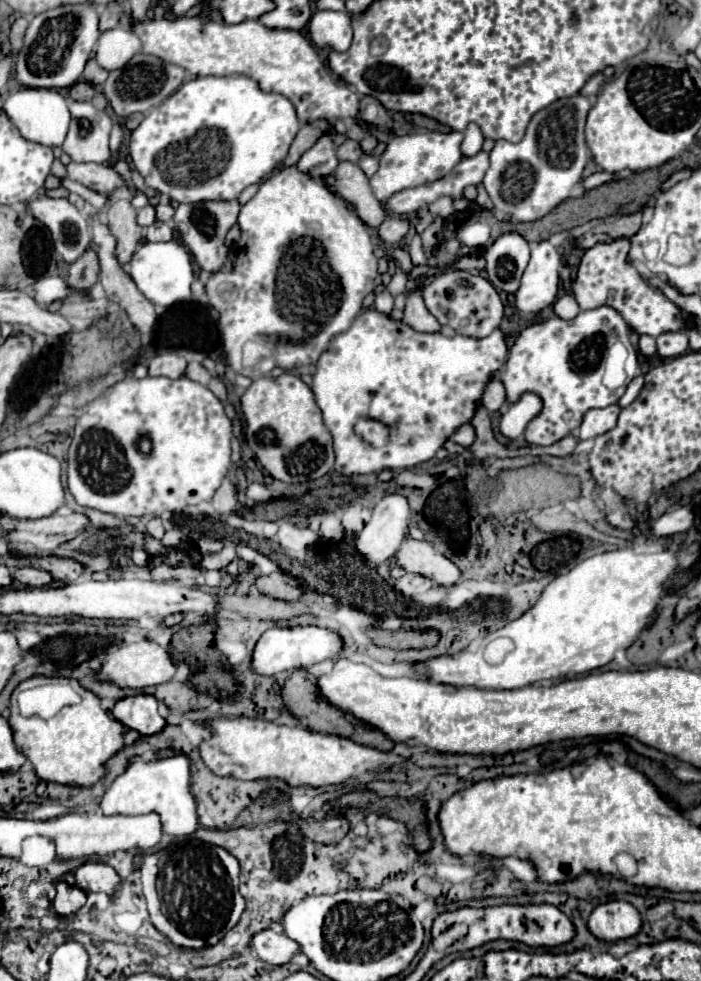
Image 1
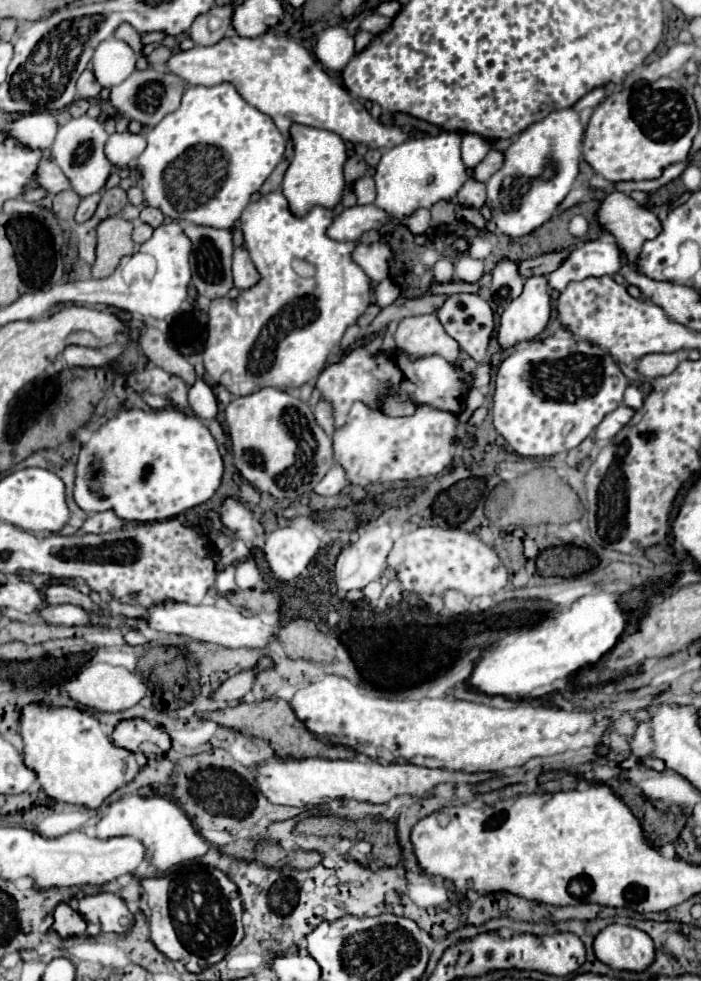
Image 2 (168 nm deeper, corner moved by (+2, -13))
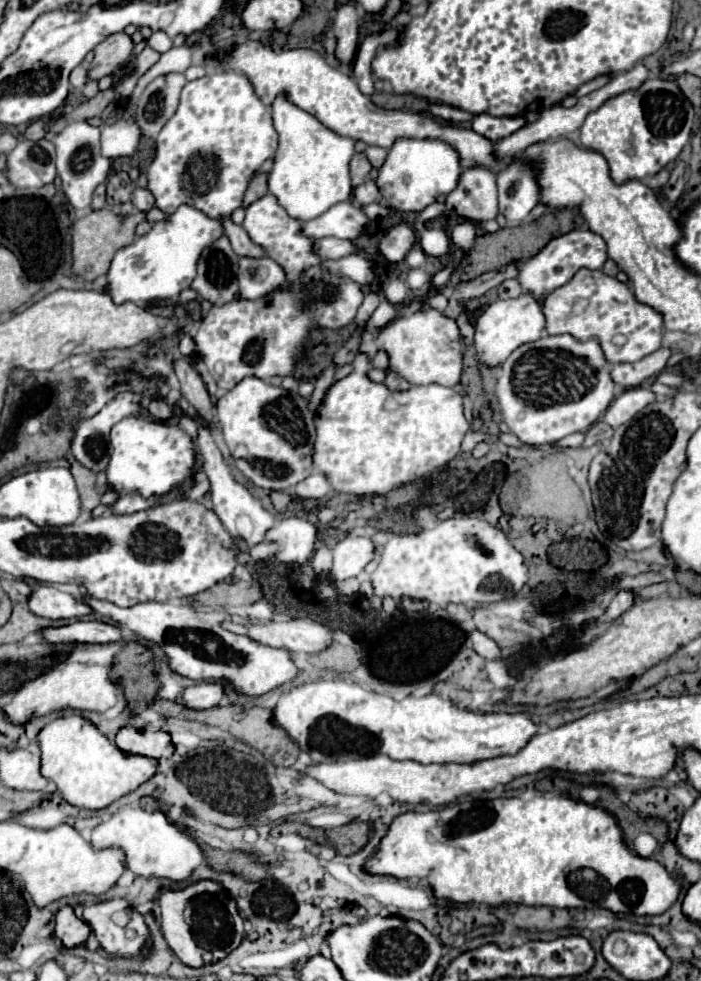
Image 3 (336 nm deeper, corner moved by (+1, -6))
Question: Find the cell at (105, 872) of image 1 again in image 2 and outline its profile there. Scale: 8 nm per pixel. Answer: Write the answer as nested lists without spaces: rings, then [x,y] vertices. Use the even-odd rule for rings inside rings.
[[[114,893],[84,895],[84,897],[80,899],[78,911],[80,911],[80,915],[84,915],[84,919],[100,925],[100,929],[102,929],[104,933],[120,933],[120,935],[122,935],[122,933],[128,929],[128,927],[126,927],[126,917],[130,917],[130,921],[132,921],[132,915],[130,915],[124,899],[122,899],[122,897],[116,897]]]

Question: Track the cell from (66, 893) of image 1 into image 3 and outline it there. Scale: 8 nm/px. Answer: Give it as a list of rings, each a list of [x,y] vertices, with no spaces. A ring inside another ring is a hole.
[[[65,906],[59,910],[55,918],[55,936],[61,940],[63,946],[75,948],[79,944],[85,944],[89,934],[91,934],[89,926],[75,916],[71,906]]]

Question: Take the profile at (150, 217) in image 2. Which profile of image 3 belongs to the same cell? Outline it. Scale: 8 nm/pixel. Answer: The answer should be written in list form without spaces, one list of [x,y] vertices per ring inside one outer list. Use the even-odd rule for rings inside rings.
[[[135,188],[133,190],[133,196],[131,196],[131,202],[141,212],[149,212],[153,208],[153,204],[155,204],[153,194],[147,188]]]

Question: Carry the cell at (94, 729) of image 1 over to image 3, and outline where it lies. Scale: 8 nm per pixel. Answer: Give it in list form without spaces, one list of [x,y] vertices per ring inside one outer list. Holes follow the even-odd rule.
[[[75,714],[49,722],[39,734],[39,748],[43,776],[57,784],[59,794],[69,804],[87,810],[107,808],[121,796],[151,780],[157,772],[155,760],[137,754],[125,754],[93,724]]]

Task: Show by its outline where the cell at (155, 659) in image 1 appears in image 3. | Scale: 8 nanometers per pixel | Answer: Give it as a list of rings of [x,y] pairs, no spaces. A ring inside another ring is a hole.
[[[67,658],[65,661],[65,664],[59,664],[51,672],[41,674],[35,680],[29,680],[13,694],[13,698],[3,706],[3,712],[9,722],[25,724],[35,716],[47,716],[49,712],[67,710],[67,708],[105,712],[117,702],[117,698],[121,696],[121,690],[111,680],[109,666],[87,666],[81,662],[67,662]]]

